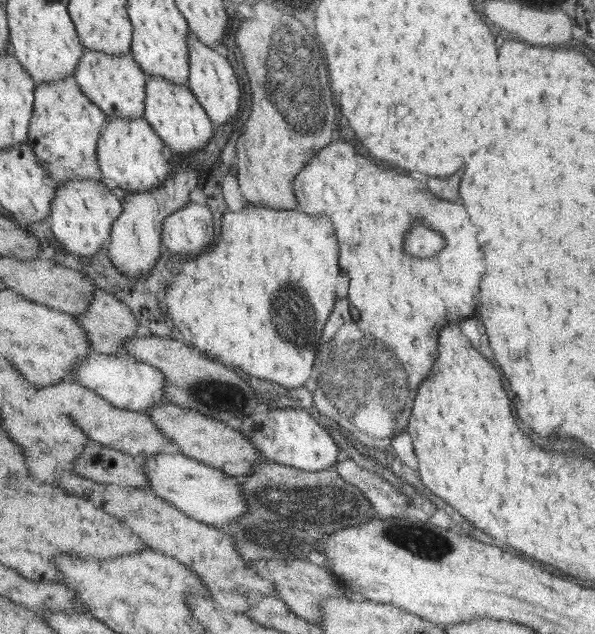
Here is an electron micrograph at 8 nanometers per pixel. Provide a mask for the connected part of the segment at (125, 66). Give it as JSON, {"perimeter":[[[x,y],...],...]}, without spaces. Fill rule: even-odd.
{"perimeter":[[[85,49],[85,55],[79,61],[73,75],[81,89],[90,97],[90,101],[94,101],[105,110],[107,117],[144,118],[145,85],[148,83],[148,78],[132,52],[117,56]]]}

